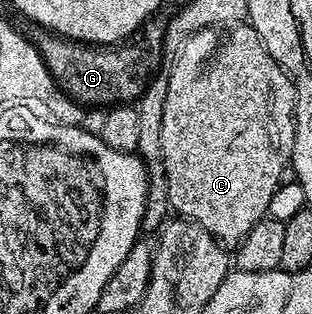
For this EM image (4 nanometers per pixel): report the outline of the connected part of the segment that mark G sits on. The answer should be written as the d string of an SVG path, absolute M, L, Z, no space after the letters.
M154 16L134 40L126 40L122 48L78 48L75 43L67 43L67 40L54 40L47 32L38 32L37 28L25 27L24 35L30 41L30 45L42 56L46 71L52 74L52 78L58 84L58 89L65 96L71 96L77 104L91 106L90 104L106 104L105 106L129 105L137 101L138 97L146 91L150 81L154 79L158 68L162 64L162 52L167 51L166 27L170 20L162 20L162 16Z

